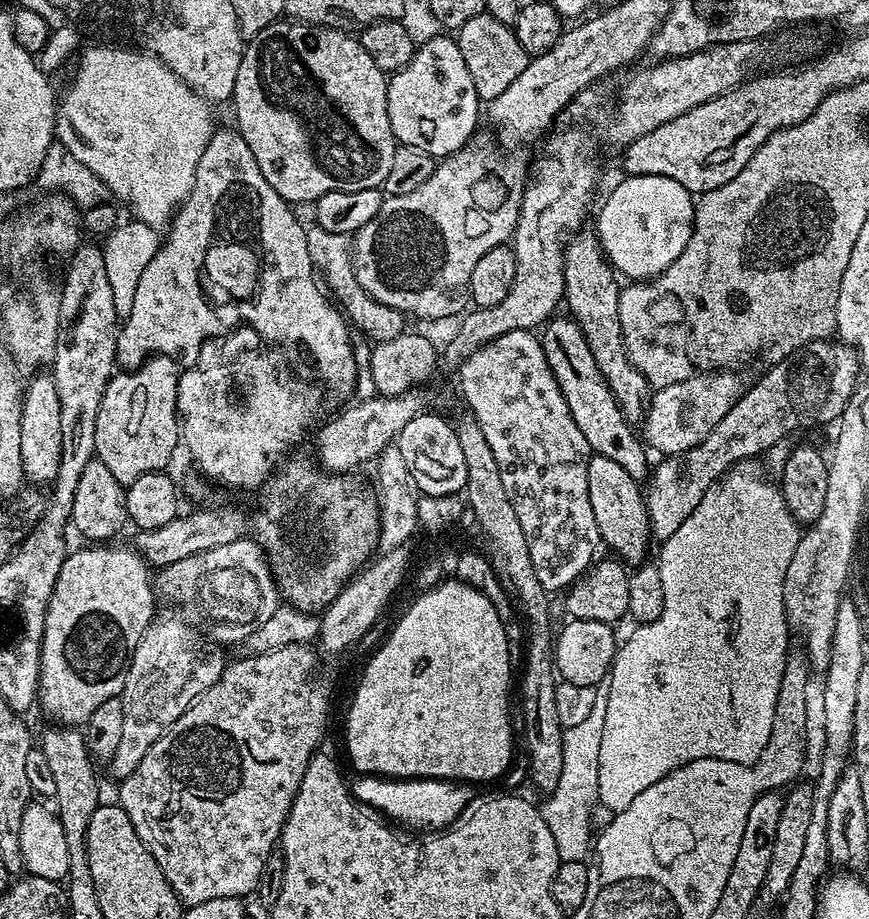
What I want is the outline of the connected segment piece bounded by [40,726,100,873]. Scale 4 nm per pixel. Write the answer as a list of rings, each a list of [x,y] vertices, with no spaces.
[[[52,726],[56,728],[50,728],[48,729],[42,736],[42,741],[40,741],[40,747],[43,750],[44,755],[46,756],[46,762],[48,762],[48,765],[50,767],[50,774],[52,774],[52,777],[54,778],[54,786],[55,786],[55,794],[52,797],[54,803],[56,803],[56,808],[54,807],[56,817],[61,824],[61,828],[63,830],[64,838],[66,838],[66,851],[68,851],[68,870],[67,872],[71,872],[72,870],[72,844],[76,844],[76,852],[80,852],[80,860],[88,860],[88,852],[85,850],[85,832],[88,829],[89,826],[89,820],[93,817],[94,810],[99,807],[100,805],[100,798],[98,798],[98,786],[96,784],[95,778],[91,775],[92,772],[92,766],[90,763],[91,761],[87,760],[87,745],[84,742],[83,733],[81,731],[78,731],[77,729],[74,729],[70,726]]]

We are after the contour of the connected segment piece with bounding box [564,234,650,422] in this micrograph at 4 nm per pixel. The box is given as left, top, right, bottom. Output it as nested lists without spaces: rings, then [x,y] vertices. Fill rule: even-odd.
[[[595,235],[580,236],[577,240],[569,239],[564,250],[564,300],[570,311],[571,319],[582,330],[594,354],[594,362],[610,386],[616,399],[616,405],[629,422],[643,421],[648,410],[650,385],[631,364],[624,348],[623,334],[619,322],[619,292],[621,285],[616,284],[617,277],[609,261],[602,255],[602,249]]]

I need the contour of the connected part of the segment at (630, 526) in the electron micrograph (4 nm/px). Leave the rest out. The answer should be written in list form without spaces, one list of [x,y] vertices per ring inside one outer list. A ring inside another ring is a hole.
[[[593,455],[588,461],[588,493],[590,506],[594,506],[594,518],[598,522],[601,541],[609,544],[621,561],[632,566],[639,565],[647,557],[644,555],[650,545],[648,506],[641,485],[630,474],[626,474],[618,462]]]

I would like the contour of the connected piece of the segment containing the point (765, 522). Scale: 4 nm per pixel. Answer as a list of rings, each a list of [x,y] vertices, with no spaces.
[[[741,462],[728,469],[722,479],[713,487],[708,495],[698,502],[694,514],[670,534],[670,538],[663,541],[658,557],[660,573],[662,574],[662,590],[664,591],[664,609],[660,617],[649,624],[633,627],[628,641],[621,643],[616,650],[616,657],[612,659],[610,678],[609,702],[606,709],[606,723],[608,723],[608,740],[602,740],[602,747],[598,750],[598,786],[599,796],[608,796],[603,807],[609,813],[615,814],[626,810],[630,802],[642,790],[646,790],[648,780],[658,782],[667,772],[683,766],[680,756],[693,756],[696,760],[714,758],[715,760],[739,760],[752,762],[759,753],[766,750],[766,742],[770,742],[770,734],[774,726],[774,714],[778,702],[778,690],[784,673],[786,651],[789,649],[788,632],[790,625],[788,616],[784,613],[784,579],[786,566],[790,566],[790,558],[794,558],[794,550],[798,546],[802,535],[798,522],[792,517],[792,511],[786,506],[784,495],[775,483],[772,484],[764,477],[764,472],[756,462]]]

